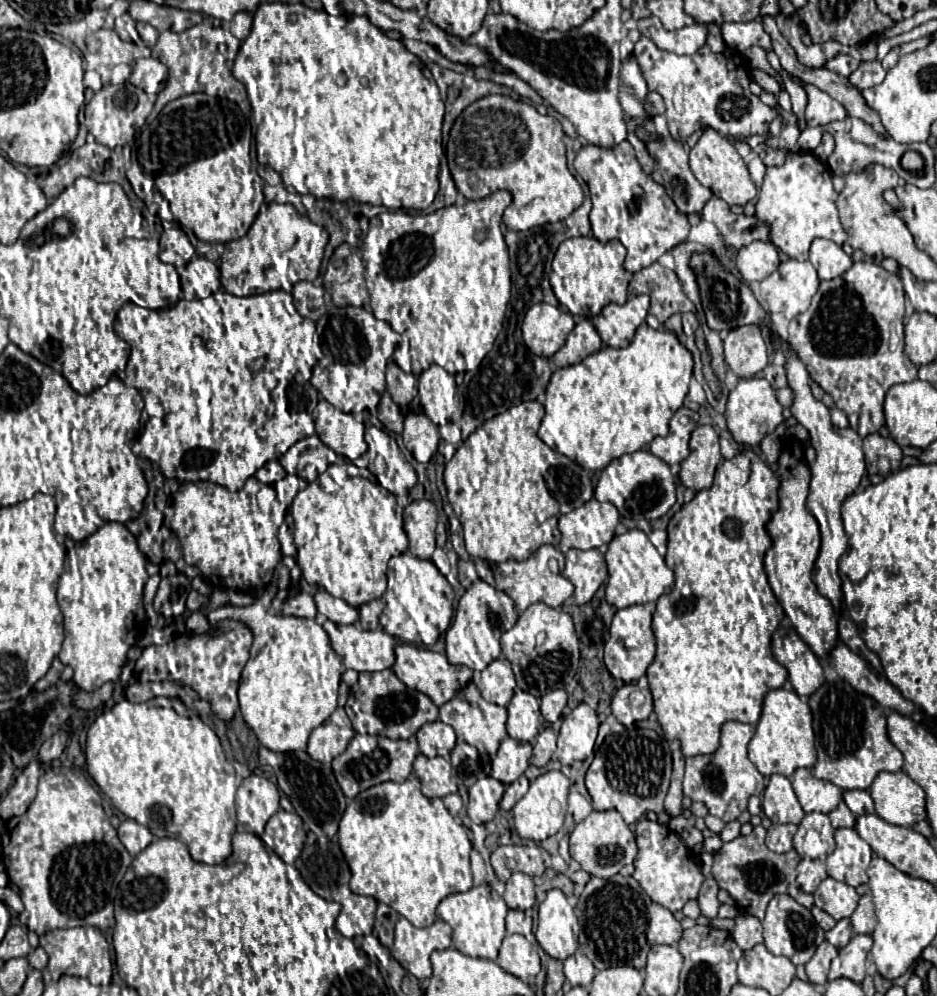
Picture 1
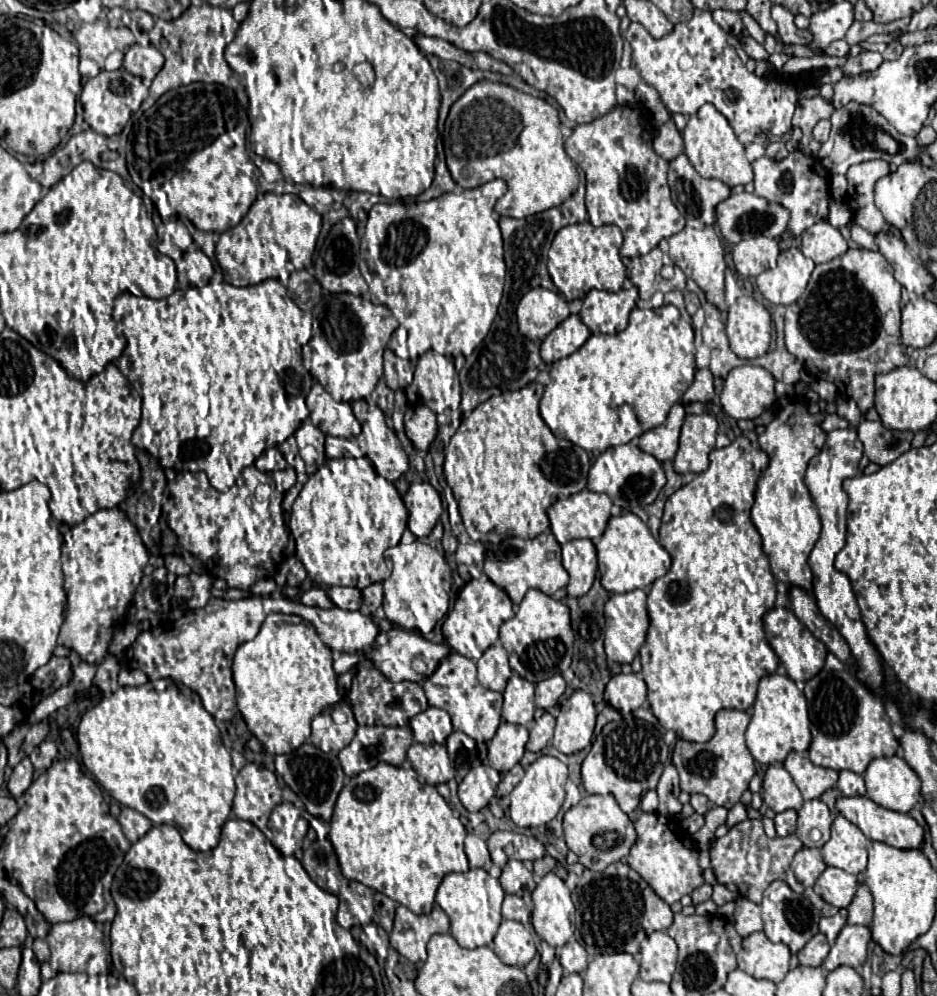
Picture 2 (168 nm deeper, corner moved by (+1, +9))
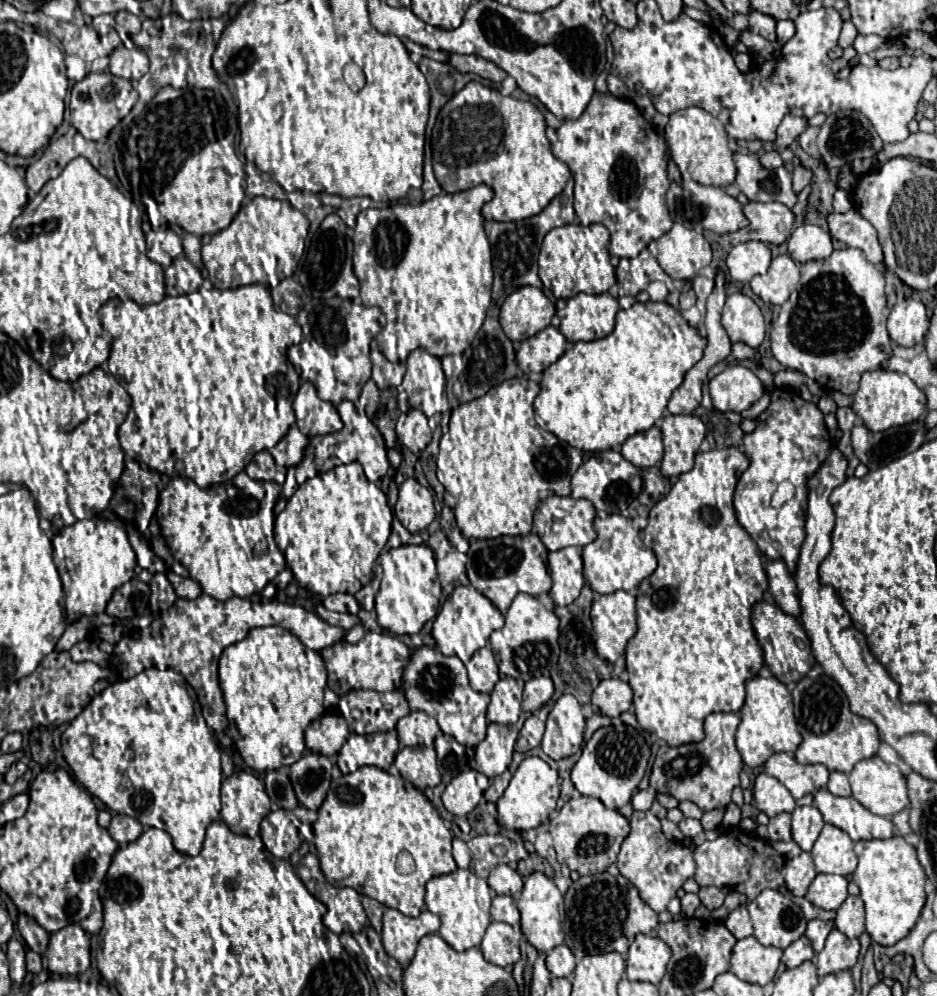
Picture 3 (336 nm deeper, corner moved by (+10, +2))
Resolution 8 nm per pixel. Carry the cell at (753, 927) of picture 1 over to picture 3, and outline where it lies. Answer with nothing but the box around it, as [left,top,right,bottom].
[726,906,752,940]

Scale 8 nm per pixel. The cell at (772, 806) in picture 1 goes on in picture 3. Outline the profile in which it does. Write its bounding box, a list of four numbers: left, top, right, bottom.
[754,772,796,816]

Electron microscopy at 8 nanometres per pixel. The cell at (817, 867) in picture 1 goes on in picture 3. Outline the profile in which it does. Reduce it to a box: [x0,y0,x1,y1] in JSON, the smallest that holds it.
[784,852,816,897]

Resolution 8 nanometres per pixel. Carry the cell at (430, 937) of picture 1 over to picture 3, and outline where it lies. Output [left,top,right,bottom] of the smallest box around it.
[381,908,440,966]

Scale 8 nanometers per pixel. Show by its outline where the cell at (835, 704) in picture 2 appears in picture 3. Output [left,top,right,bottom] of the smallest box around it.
[792,676,880,774]

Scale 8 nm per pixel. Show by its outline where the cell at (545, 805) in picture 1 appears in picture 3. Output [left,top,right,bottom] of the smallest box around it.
[496,756,560,832]

